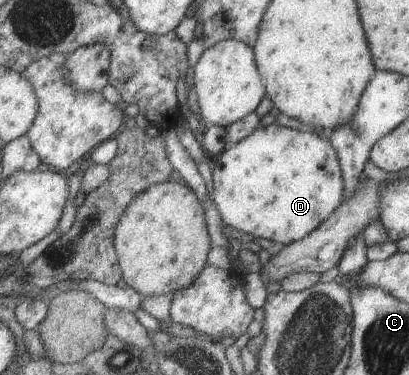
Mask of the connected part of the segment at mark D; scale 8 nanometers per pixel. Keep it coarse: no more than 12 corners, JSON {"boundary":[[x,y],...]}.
{"boundary":[[276,123],[223,149],[224,225],[283,245],[344,200],[327,136]]}

